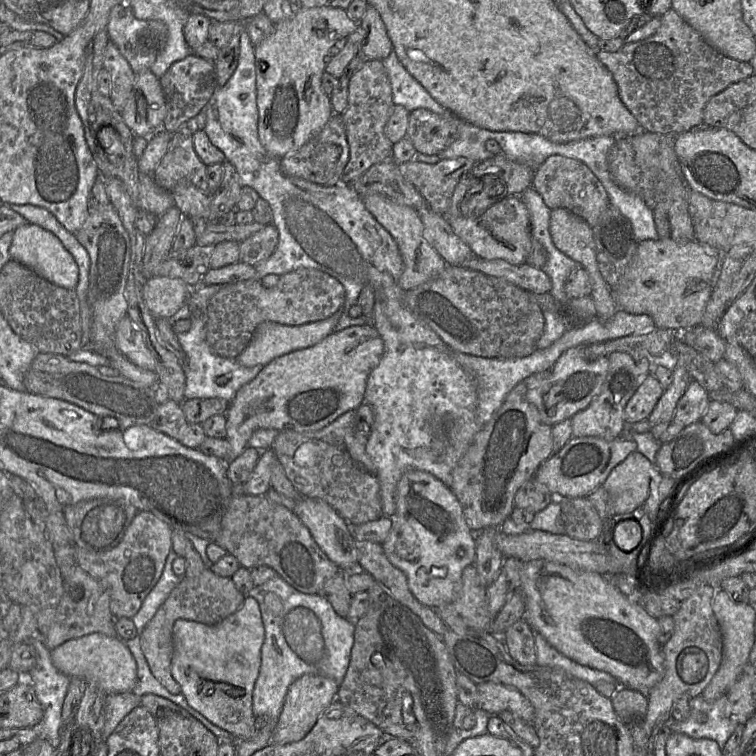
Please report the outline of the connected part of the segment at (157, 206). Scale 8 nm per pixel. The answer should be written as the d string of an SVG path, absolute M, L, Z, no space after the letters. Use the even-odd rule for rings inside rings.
M139 173L139 195L141 208L157 217L175 205L172 193L158 186L151 174Z

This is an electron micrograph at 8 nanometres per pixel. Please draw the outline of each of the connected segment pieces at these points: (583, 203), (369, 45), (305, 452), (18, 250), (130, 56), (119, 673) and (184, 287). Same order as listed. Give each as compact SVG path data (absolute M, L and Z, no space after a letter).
M551 155L533 171L533 187L551 209L566 209L584 219L591 227L598 225L600 217L611 205L609 195L600 180L592 173L587 165L579 160L563 155Z
M367 7L362 19L358 22L361 31L360 54L367 59L384 59L392 51L393 45L379 12L373 7Z
M356 409L349 410L344 414L340 415L332 423L325 426L324 428L316 431L294 431L294 430L283 430L279 431L279 434L276 436L272 442L270 448L276 454L277 459L282 464L285 474L288 479L291 481L294 488L303 496L311 498L319 498L326 501L330 504L350 525L357 526L360 524L367 523L379 519L383 516L382 506L381 506L381 497L380 497L380 484L378 480L377 470L366 453L366 444L360 442L355 434L354 425L356 418Z
M27 223L13 231L9 253L12 259L57 286L75 289L78 284L79 268L72 254L55 234L36 224Z
M126 2L112 8L106 31L110 42L117 46L135 74L150 69L167 40L167 27L163 22L136 18Z
M91 633L70 639L51 651L51 659L56 669L66 676L79 677L92 683L106 695L132 692L137 683L136 660L118 636Z
M156 276L144 284L143 297L154 317L169 318L187 302L188 284L180 278Z

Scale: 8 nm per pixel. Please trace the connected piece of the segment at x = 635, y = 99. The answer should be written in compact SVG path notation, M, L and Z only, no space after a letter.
M674 9L661 16L660 28L650 37L625 43L616 52L594 53L612 74L621 101L641 128L669 136L704 125L703 110L710 98L754 74L750 62L729 58L713 48Z

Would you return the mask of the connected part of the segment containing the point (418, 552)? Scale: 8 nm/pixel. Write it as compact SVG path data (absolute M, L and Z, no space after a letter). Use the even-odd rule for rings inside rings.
M409 470L399 480L392 528L382 547L391 564L406 575L408 587L414 597L433 609L438 609L457 598L462 572L468 565L475 564L476 558L475 532L468 526L456 495L441 480L421 470Z

